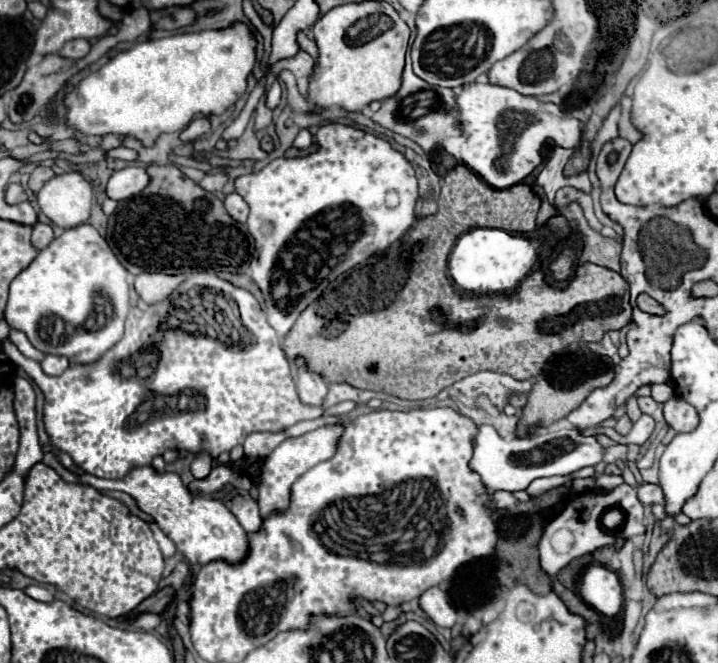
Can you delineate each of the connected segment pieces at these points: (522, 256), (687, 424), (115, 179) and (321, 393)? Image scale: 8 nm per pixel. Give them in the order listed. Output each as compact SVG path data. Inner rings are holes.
M471 229L463 233L451 251L451 277L455 285L471 295L511 293L531 271L539 245L521 235L509 235L501 229Z
M671 397L665 405L663 405L663 415L665 421L669 423L669 427L673 427L675 431L693 431L699 423L697 411L693 409L693 405L689 405L683 397Z
M125 167L115 171L109 177L107 183L107 197L113 201L121 201L121 199L129 199L137 193L141 193L149 183L149 177L145 173L145 167Z
M297 367L297 391L299 399L305 405L321 405L327 397L329 387L317 373L309 373L303 367Z

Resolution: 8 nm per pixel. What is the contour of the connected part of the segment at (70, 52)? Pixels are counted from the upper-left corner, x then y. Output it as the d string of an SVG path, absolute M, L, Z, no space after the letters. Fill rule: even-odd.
M75 39L75 41L67 41L63 45L63 49L59 51L61 57L69 57L69 59L81 59L89 53L91 43L87 39Z

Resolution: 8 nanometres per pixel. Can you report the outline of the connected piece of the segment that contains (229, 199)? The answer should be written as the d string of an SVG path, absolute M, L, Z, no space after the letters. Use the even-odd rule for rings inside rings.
M229 193L229 195L225 197L225 209L227 209L227 213L229 213L235 221L245 223L247 217L249 217L249 207L247 207L247 203L245 203L237 193Z

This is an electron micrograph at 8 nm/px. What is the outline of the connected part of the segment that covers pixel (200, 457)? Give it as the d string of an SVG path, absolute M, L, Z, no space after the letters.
M199 451L199 453L195 453L195 459L193 459L193 463L191 463L191 473L193 473L193 477L195 479L205 479L205 477L209 477L209 473L211 473L211 469L213 469L213 457L209 455L209 453L205 453L205 451Z

